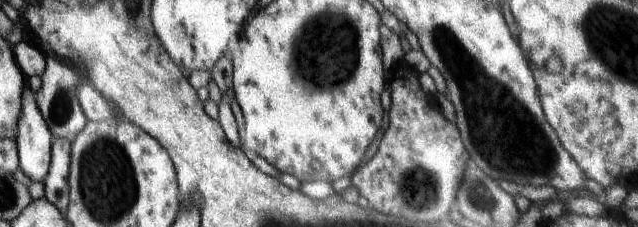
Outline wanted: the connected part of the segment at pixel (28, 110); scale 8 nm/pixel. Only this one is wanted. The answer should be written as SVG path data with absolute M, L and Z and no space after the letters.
M27 86L21 100L21 116L17 120L17 143L20 168L32 182L44 182L51 162L54 136L39 112L35 93Z

